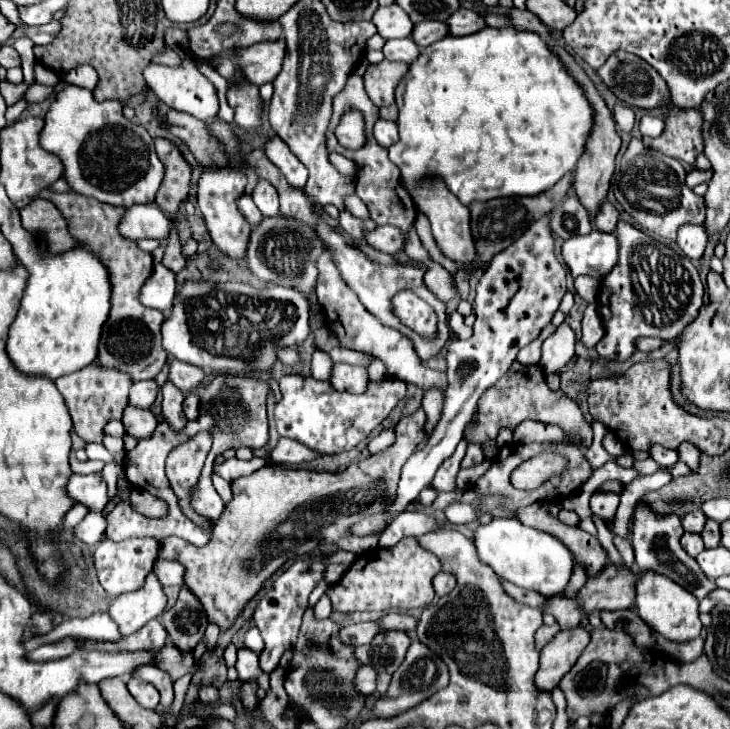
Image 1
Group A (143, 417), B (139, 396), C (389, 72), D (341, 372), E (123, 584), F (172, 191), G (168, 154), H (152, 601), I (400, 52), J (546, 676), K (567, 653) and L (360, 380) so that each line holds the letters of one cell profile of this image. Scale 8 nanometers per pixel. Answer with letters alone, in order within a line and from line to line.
A
B
C
D L
E
F G
H
I
J K

